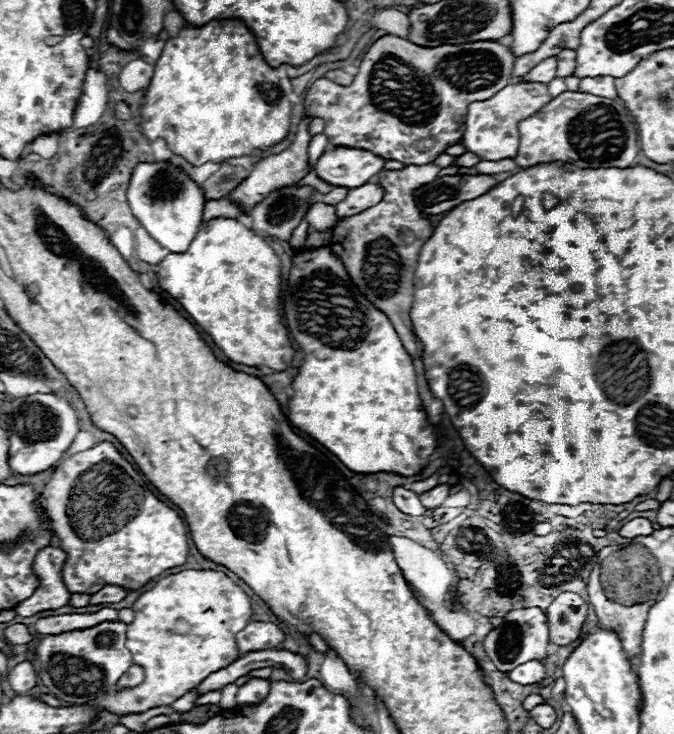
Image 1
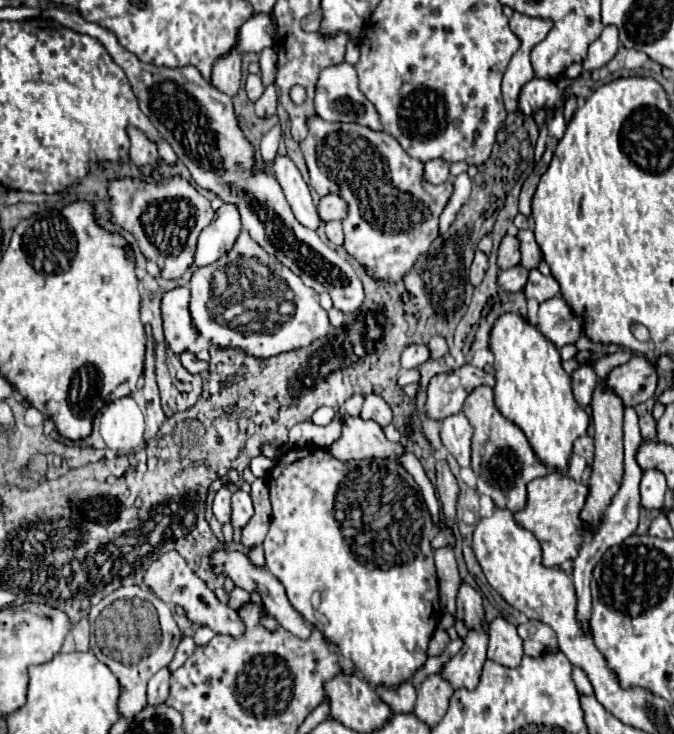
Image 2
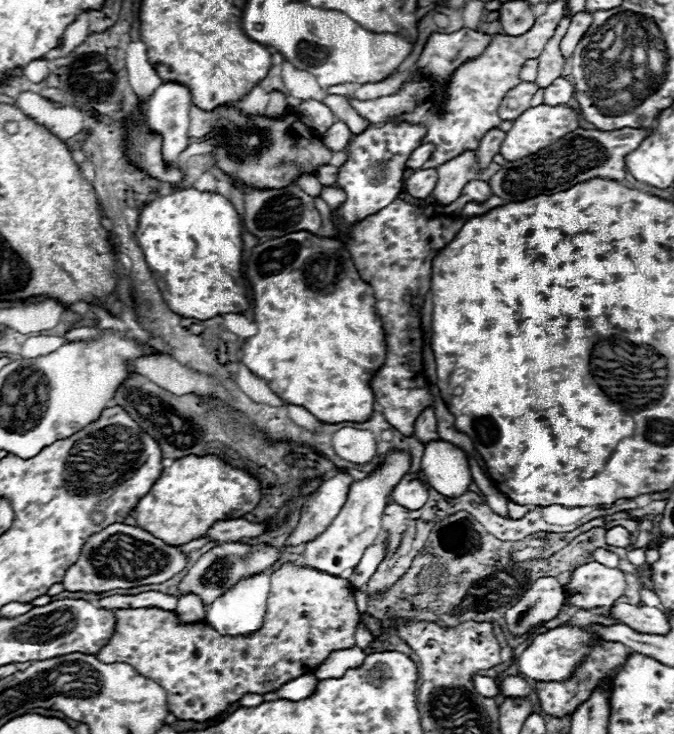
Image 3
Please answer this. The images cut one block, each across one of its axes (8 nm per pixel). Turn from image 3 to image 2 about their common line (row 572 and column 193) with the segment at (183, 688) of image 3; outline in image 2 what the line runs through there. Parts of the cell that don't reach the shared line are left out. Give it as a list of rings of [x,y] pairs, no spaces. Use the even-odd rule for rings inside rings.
[[[244,230],[232,250],[216,262],[194,270],[190,290],[192,324],[196,324],[200,338],[218,348],[236,348],[248,356],[272,358],[304,348],[330,332],[328,314],[320,306],[318,294],[290,268],[264,252]]]

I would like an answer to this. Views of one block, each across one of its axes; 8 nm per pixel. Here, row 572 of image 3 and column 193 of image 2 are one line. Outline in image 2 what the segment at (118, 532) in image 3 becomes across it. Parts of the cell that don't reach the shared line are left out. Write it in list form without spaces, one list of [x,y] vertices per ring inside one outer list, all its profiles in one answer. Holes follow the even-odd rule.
[[[54,8],[46,10],[44,16],[74,32],[88,34],[104,44],[112,60],[126,72],[138,98],[140,110],[150,118],[160,136],[170,142],[176,156],[192,172],[196,184],[214,192],[224,202],[234,202],[242,216],[242,228],[246,228],[268,254],[274,254],[284,266],[298,274],[306,286],[314,288],[316,292],[328,292],[340,312],[350,314],[360,310],[364,302],[364,290],[352,264],[342,258],[332,246],[322,242],[314,230],[304,228],[294,218],[274,176],[268,176],[264,172],[252,174],[254,148],[244,138],[238,126],[230,96],[210,86],[210,82],[204,80],[204,76],[194,66],[164,68],[140,62],[132,52],[118,44],[116,36],[110,30],[84,20],[78,12]]]

